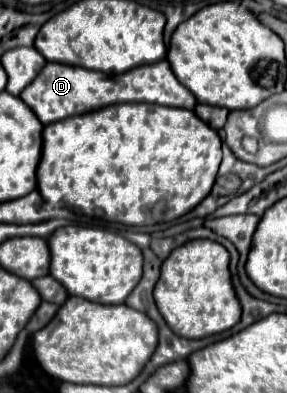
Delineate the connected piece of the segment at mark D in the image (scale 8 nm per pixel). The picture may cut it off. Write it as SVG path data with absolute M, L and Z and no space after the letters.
M167 60L149 64L149 66L137 66L117 76L85 70L79 66L47 62L43 70L37 74L37 78L19 94L19 98L35 112L35 116L45 126L75 114L85 114L85 112L91 112L109 104L121 104L121 102L149 102L149 104L177 106L177 108L189 108L189 110L193 110L193 106L197 104L195 96L175 78Z

